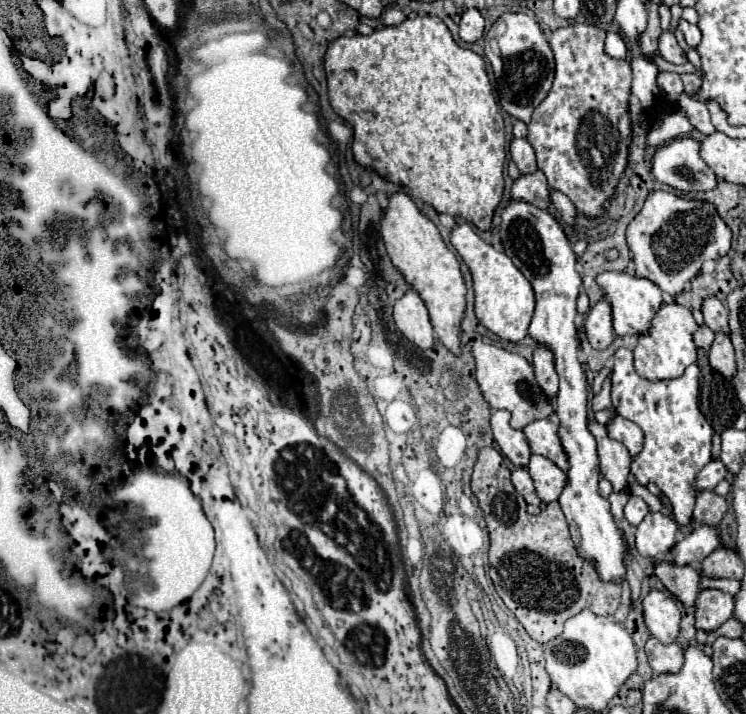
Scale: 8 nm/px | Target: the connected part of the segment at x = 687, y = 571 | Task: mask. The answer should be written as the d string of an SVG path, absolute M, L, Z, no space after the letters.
M660 562L654 566L654 574L686 608L690 608L700 594L700 574L692 566L674 566Z

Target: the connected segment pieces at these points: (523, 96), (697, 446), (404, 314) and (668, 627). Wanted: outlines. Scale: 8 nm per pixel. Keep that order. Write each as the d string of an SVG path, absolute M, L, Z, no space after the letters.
M522 12L502 14L484 36L484 54L492 64L500 106L514 118L530 122L534 108L546 98L554 80L554 54L536 18Z
M618 348L612 366L612 406L614 410L636 422L644 432L644 444L636 458L632 458L632 474L638 484L646 486L654 482L670 500L674 508L674 520L678 524L690 524L696 492L692 482L696 474L710 462L712 426L704 418L698 406L698 366L692 364L680 378L650 382L636 374L632 350Z
M408 290L396 304L394 304L394 322L398 330L418 348L432 348L434 344L434 330L428 318L428 310L422 298Z
M650 590L642 598L642 612L644 624L654 638L658 638L662 644L670 644L676 640L680 610L676 606L676 600L668 592Z

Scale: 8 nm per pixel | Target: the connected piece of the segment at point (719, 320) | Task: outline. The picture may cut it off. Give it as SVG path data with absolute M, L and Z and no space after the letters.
M704 298L702 300L702 316L706 326L710 326L714 332L730 332L728 328L728 310L718 298Z

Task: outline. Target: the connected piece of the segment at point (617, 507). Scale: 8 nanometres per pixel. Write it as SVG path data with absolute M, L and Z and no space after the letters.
M612 492L608 496L608 502L610 502L610 510L612 510L612 516L616 522L620 522L624 518L624 506L626 506L626 500L628 500L628 494L626 492Z

